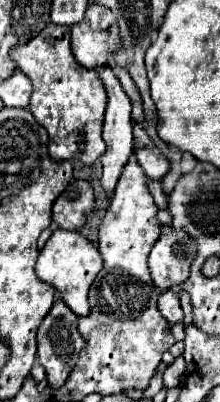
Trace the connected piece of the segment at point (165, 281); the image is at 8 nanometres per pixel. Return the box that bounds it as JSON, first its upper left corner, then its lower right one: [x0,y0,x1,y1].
[149,227,197,291]

